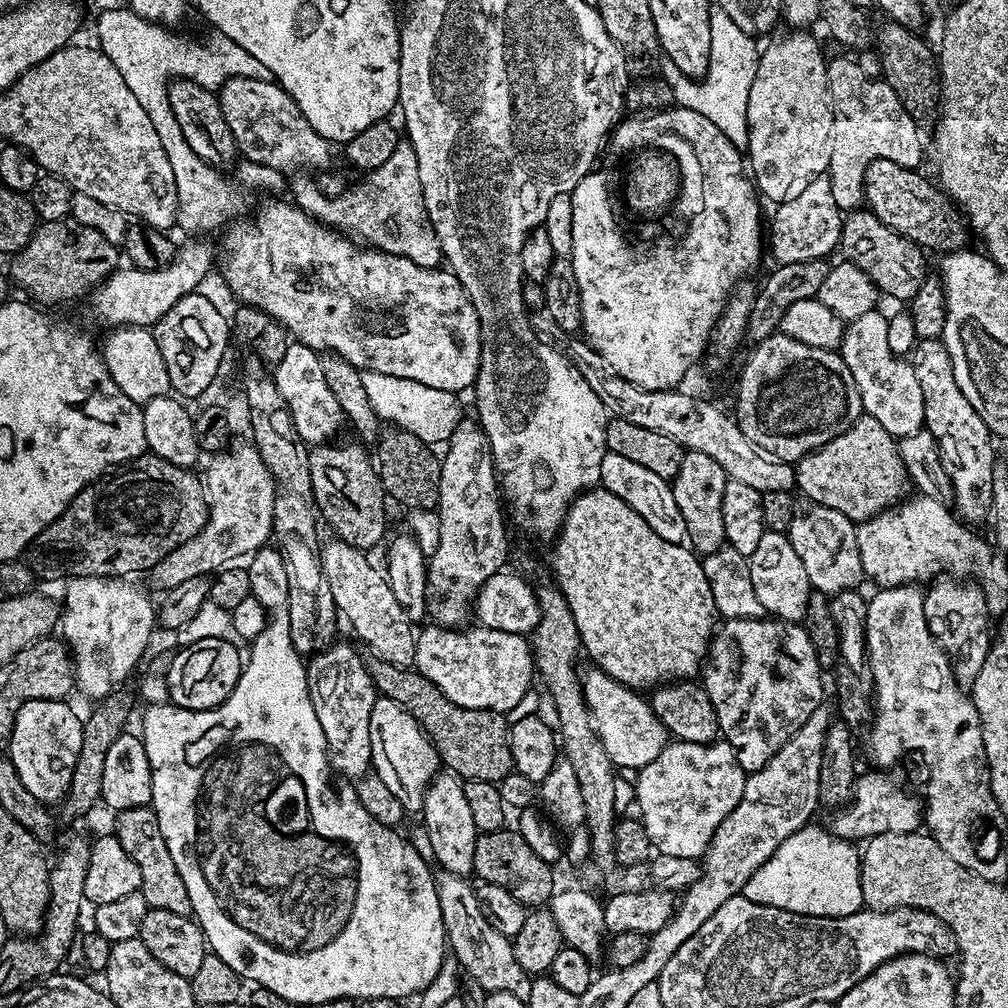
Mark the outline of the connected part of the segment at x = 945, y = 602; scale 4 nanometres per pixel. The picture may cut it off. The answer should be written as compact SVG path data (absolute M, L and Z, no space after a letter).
M941 574L927 585L924 592L924 613L930 634L948 656L956 683L965 690L971 689L994 637L991 631L988 633L990 613L983 590L975 582L952 574Z

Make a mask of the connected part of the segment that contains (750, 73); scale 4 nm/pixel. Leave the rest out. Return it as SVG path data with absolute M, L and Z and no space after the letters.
M715 6L710 10L710 62L708 72L703 78L684 76L674 62L665 59L662 64L662 79L672 88L676 104L689 108L702 118L710 118L735 148L744 150L748 146L748 119L746 106L750 102L750 86L754 86L756 67L760 61L761 49L756 48L757 41L730 19L726 10Z

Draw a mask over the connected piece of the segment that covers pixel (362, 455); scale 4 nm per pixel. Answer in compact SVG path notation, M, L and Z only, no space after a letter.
M336 443L315 445L308 453L316 509L320 511L321 521L336 531L333 532L335 539L361 550L373 550L385 543L384 531L390 524L383 505L385 493L380 473L373 457L368 457L369 449L363 443Z

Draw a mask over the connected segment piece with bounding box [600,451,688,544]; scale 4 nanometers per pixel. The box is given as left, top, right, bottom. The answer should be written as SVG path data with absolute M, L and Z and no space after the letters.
M605 451L602 458L600 484L610 494L622 498L622 502L626 502L626 506L638 510L638 514L642 514L642 518L646 518L650 530L654 530L654 534L666 538L666 542L684 544L687 541L686 521L682 518L682 510L678 510L678 502L674 502L671 483L658 478L658 474L654 474L654 470L650 470L646 466L638 466L638 462L630 462L630 458L622 458L622 454Z

